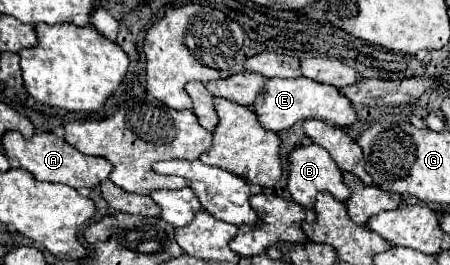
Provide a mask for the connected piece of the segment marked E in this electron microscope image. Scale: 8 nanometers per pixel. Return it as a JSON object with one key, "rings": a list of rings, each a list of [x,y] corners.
{"rings":[[[289,78],[289,80],[267,80],[263,88],[263,98],[253,104],[253,112],[257,114],[261,126],[271,132],[281,132],[291,128],[295,122],[305,118],[325,120],[337,126],[351,126],[355,120],[355,110],[347,98],[341,98],[339,90],[333,86],[325,86],[319,82],[311,82],[309,78]]]}

